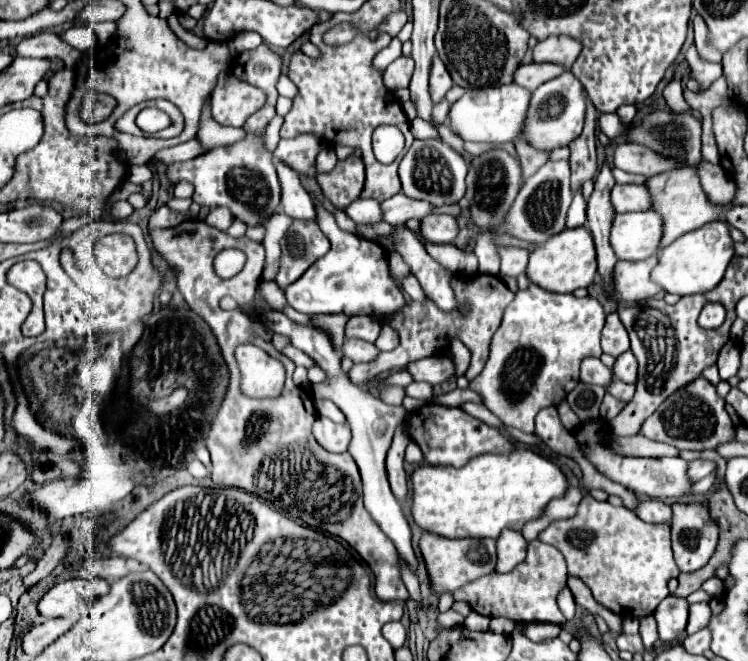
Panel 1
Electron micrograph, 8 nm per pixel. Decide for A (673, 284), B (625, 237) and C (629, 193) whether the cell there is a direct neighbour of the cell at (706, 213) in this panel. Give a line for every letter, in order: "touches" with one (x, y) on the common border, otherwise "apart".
A: touches (691, 230)
B: touches (660, 227)
C: touches (648, 195)

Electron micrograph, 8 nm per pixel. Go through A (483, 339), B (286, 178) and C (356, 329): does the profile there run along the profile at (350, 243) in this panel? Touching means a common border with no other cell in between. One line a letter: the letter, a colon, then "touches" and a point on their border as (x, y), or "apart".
A: touches (394, 329)
B: touches (314, 208)
C: touches (372, 317)

